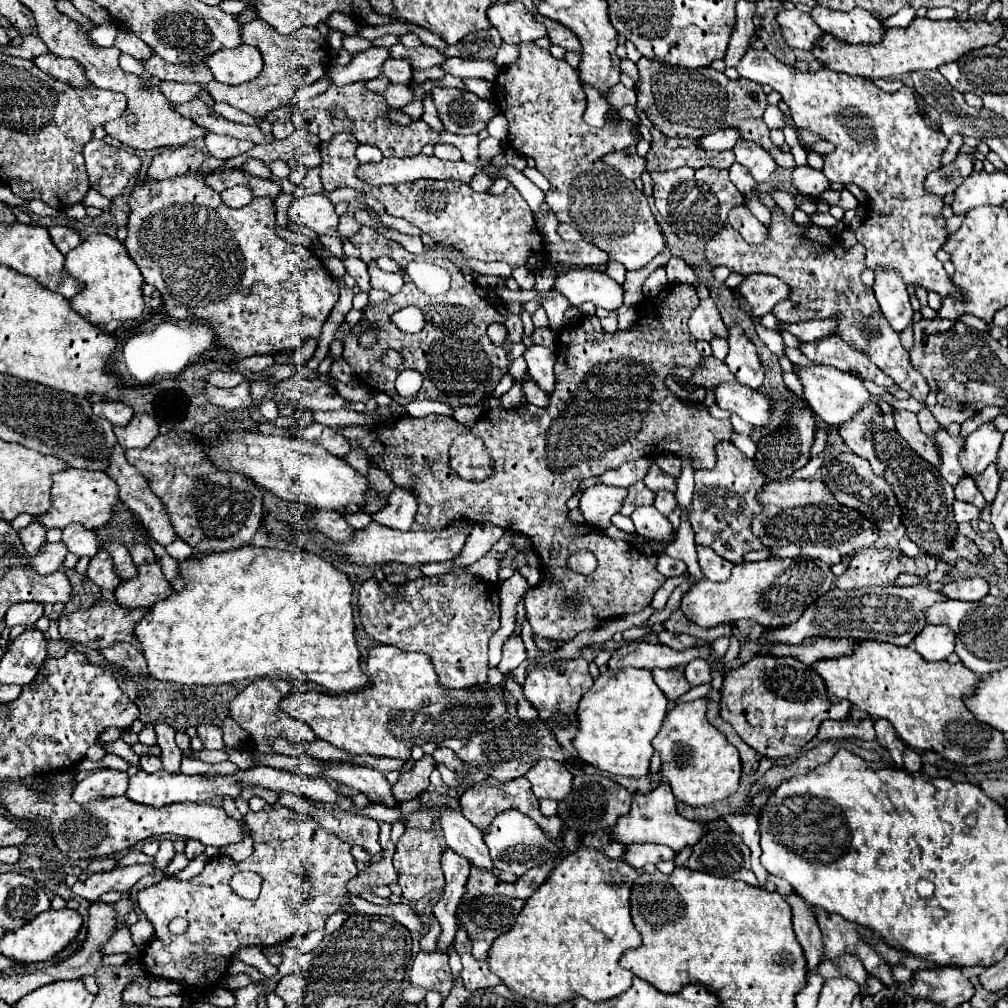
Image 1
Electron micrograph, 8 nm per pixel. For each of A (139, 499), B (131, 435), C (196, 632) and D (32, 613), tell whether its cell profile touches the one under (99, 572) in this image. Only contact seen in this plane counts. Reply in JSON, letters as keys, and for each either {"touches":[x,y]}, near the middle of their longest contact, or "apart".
{"A":"apart","B":"apart","C":"apart","D":"apart"}

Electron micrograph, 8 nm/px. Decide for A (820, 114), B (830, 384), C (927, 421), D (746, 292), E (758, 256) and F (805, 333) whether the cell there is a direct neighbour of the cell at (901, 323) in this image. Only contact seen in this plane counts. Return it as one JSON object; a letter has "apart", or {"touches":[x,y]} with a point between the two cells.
{"A":{"touches":[893,271]},"B":"apart","C":"apart","D":"apart","E":{"touches":[882,312]},"F":"apart"}

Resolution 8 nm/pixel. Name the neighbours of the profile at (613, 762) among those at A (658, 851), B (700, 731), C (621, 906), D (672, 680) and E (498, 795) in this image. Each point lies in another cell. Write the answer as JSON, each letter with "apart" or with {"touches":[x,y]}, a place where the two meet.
{"A":"apart","B":{"touches":[658,731]},"C":"apart","D":{"touches":[659,688]},"E":"apart"}

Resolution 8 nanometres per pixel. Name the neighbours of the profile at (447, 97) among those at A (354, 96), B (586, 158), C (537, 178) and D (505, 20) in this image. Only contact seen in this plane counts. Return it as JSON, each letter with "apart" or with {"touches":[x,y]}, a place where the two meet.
{"A":{"touches":[459,134]},"B":{"touches":[497,105]},"C":"apart","D":"apart"}

